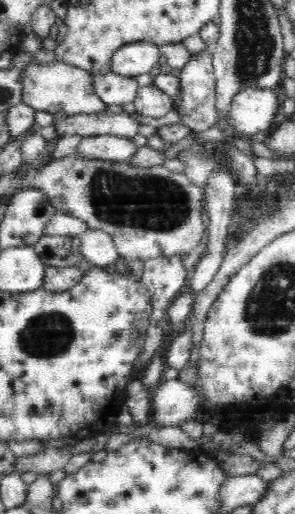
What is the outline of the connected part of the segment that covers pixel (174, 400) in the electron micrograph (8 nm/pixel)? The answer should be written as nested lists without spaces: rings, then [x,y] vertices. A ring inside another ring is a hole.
[[[180,378],[164,381],[152,398],[156,429],[180,427],[184,422],[194,419],[200,405],[196,390],[188,386],[188,382],[181,382]]]

